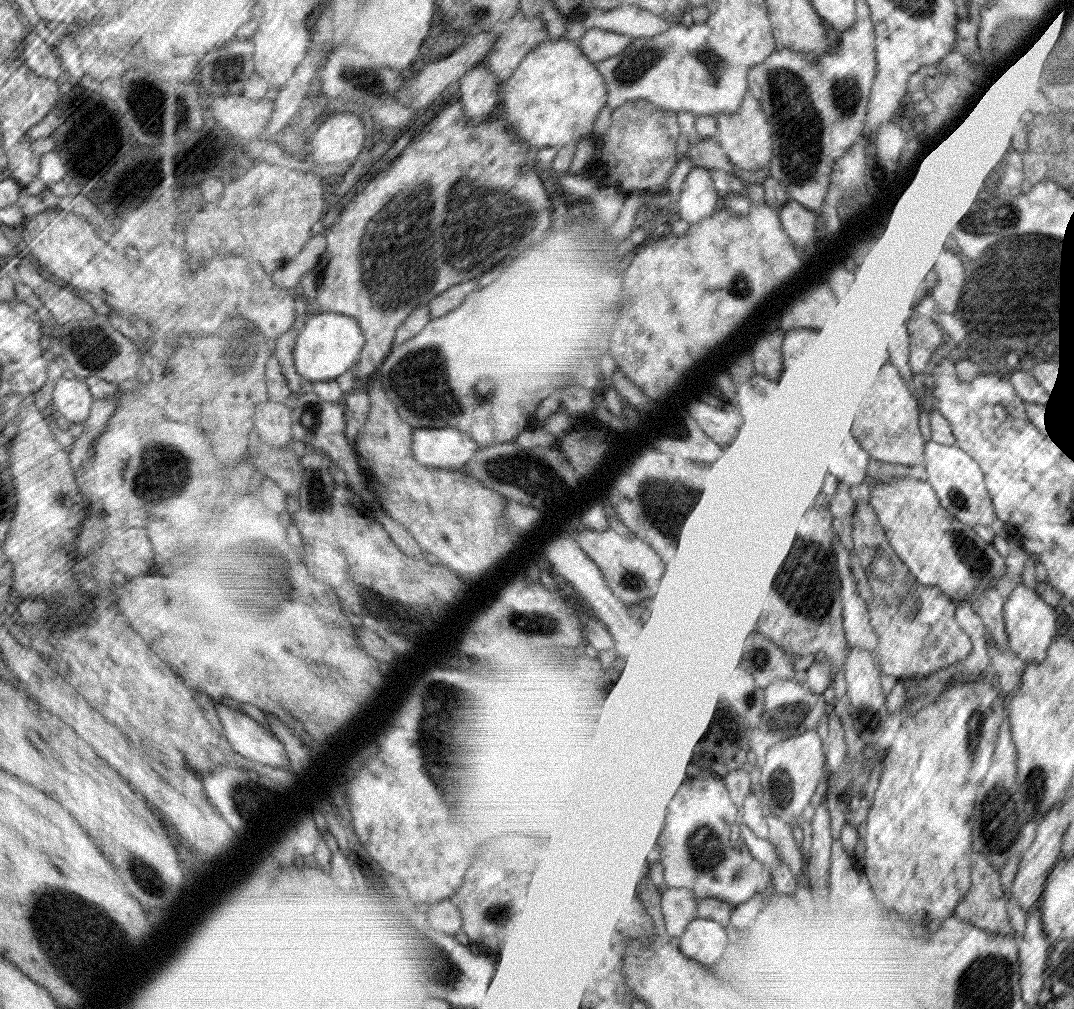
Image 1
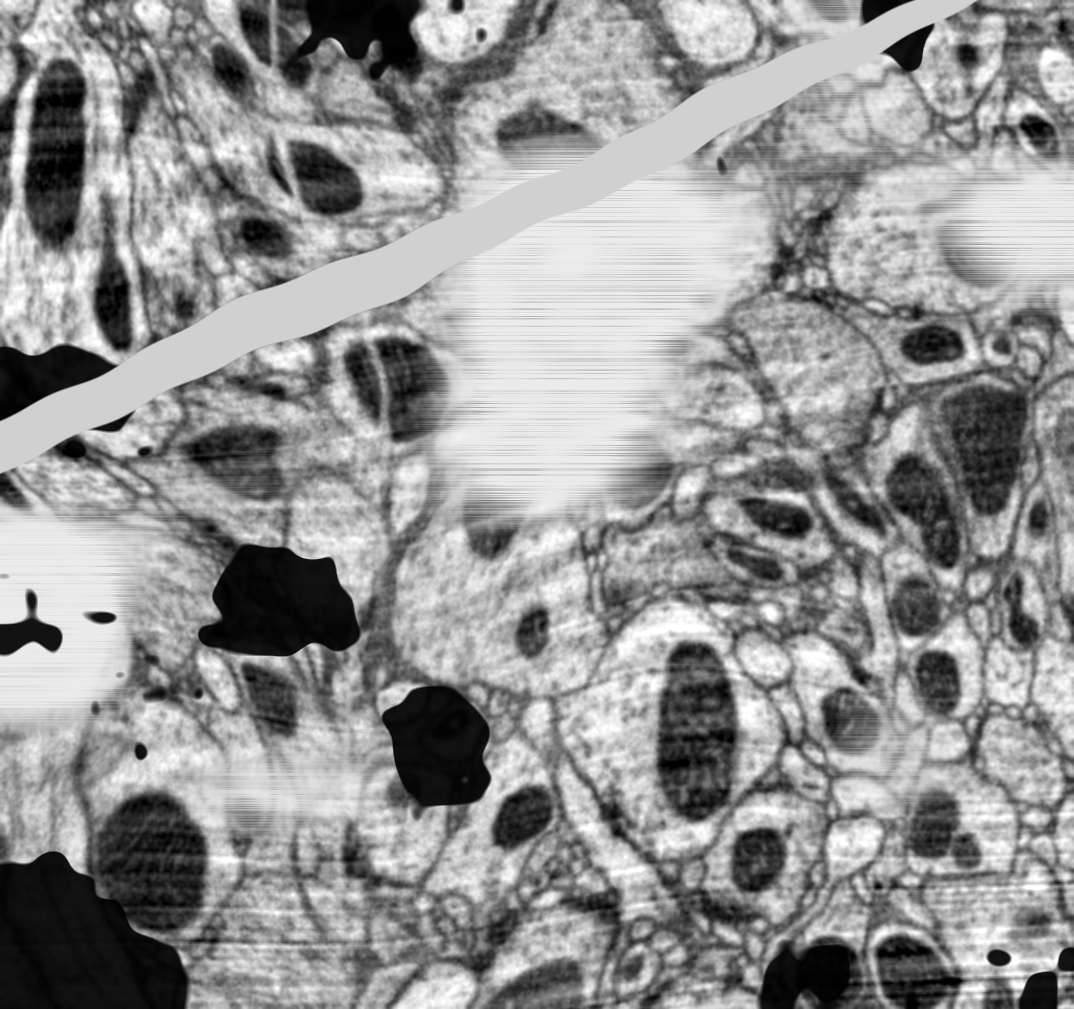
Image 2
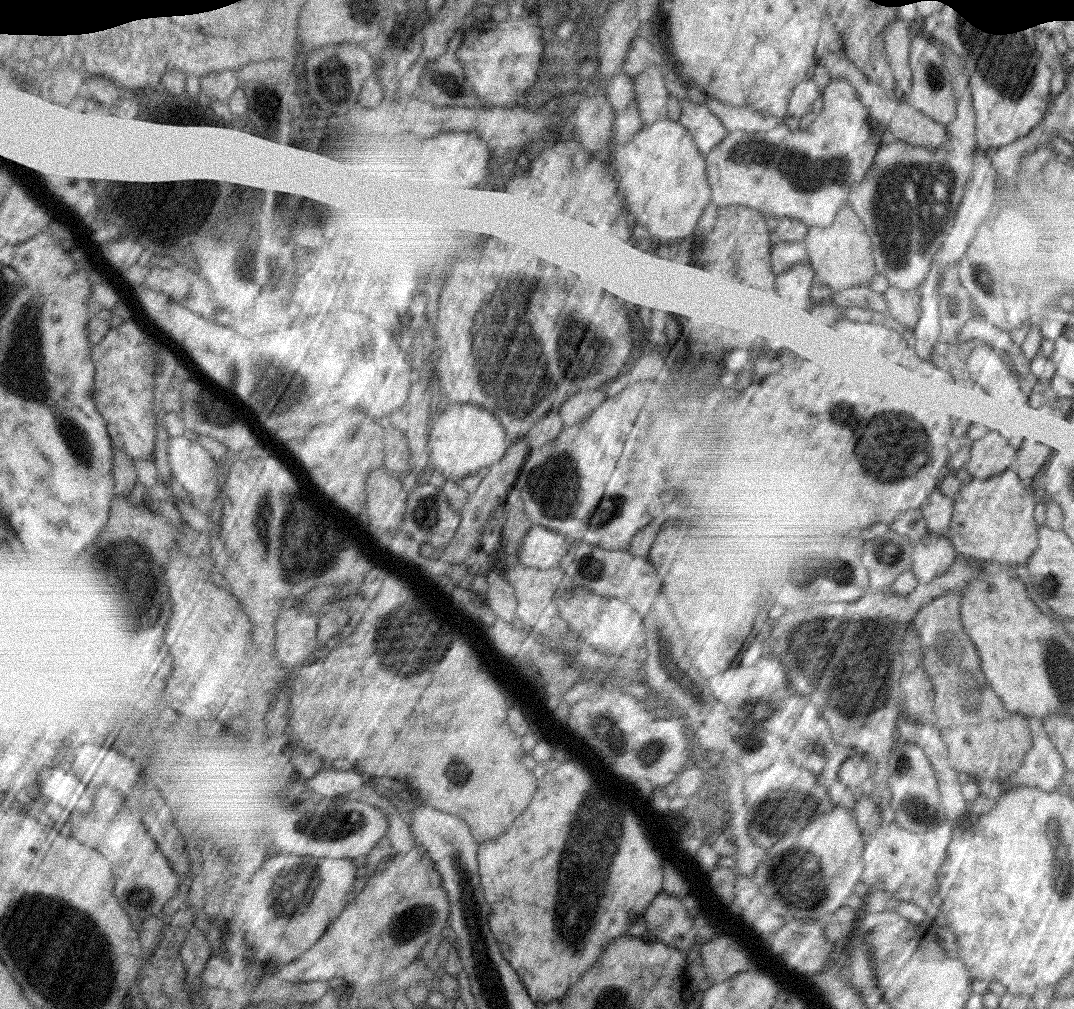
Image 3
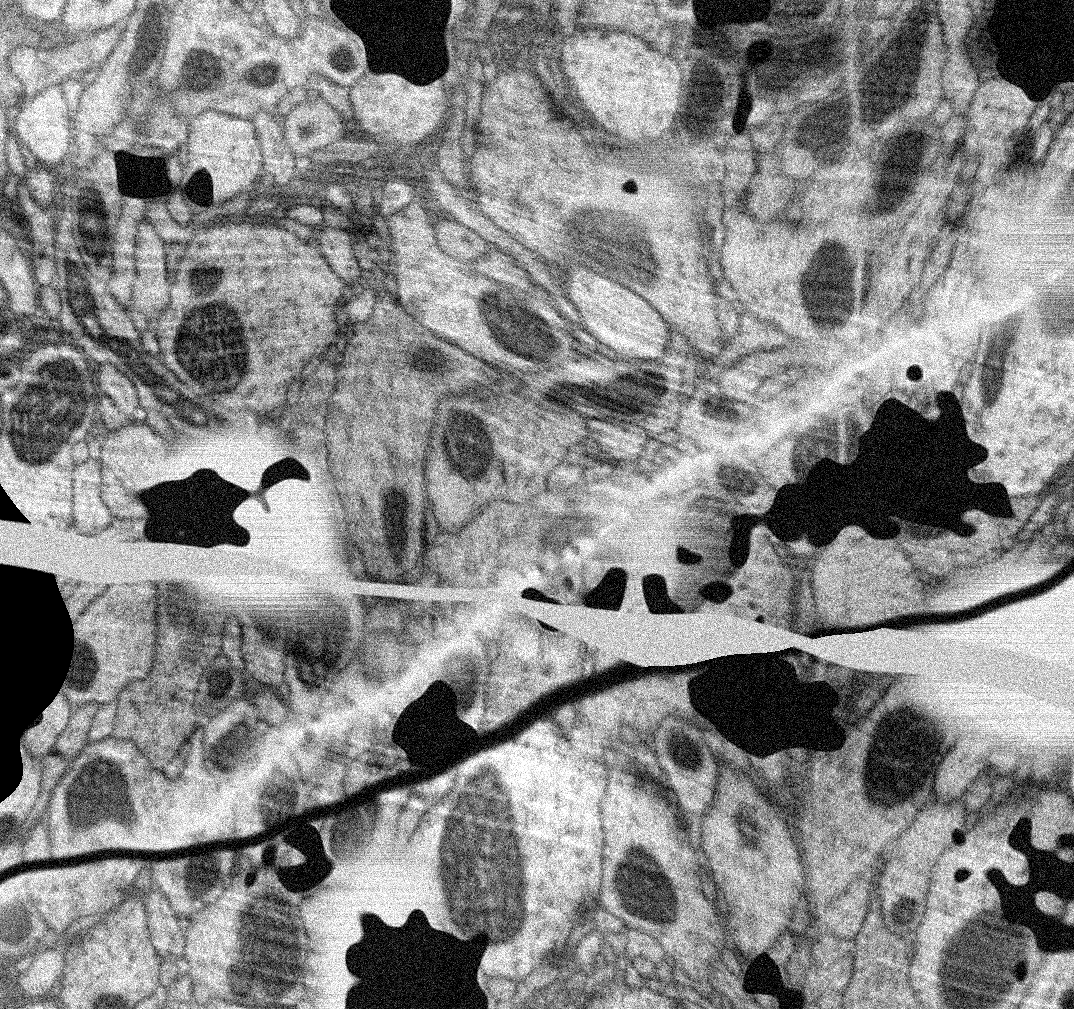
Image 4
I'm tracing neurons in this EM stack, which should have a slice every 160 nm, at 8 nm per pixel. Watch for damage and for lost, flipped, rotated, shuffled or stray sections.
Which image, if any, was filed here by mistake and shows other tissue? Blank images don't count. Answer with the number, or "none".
none

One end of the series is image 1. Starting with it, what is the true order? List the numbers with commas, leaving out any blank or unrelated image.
1, 3, 2, 4

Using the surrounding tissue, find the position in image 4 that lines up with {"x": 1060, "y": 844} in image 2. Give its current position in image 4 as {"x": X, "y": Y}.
{"x": 154, "y": 977}

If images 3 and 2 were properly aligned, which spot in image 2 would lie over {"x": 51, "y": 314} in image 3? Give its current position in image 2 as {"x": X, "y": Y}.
{"x": 78, "y": 98}

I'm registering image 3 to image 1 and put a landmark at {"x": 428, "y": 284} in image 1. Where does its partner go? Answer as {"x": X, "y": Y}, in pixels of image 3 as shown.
{"x": 545, "y": 389}

